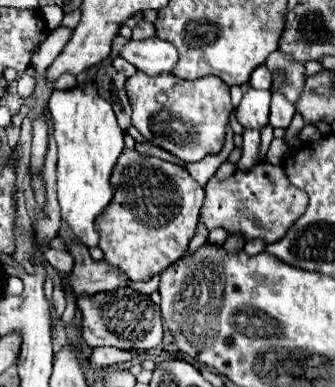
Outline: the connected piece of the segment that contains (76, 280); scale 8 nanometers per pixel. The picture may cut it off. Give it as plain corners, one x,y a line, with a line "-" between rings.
70,239
69,250
75,260
69,286
77,294
97,294
97,292
111,292
117,288
125,288
129,284
129,276
107,262
95,262
89,256
89,250
81,246
81,242

